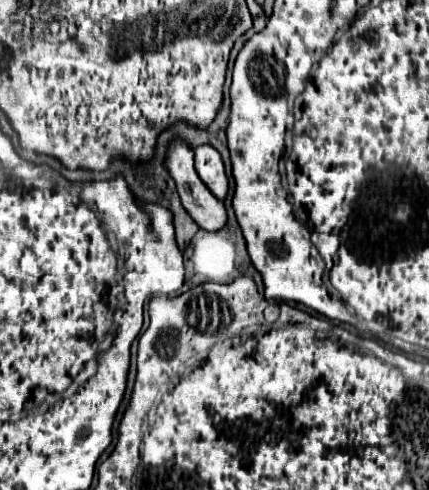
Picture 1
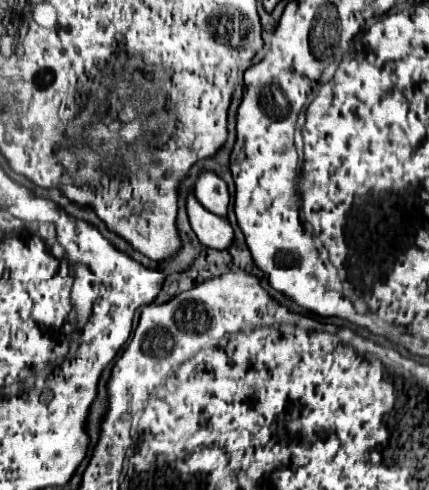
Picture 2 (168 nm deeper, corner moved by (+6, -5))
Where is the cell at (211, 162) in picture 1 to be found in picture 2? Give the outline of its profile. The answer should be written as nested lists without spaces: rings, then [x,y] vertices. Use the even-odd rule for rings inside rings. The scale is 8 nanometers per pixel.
[[[202,172],[196,182],[196,200],[212,214],[226,218],[230,194],[228,186],[214,172]]]

